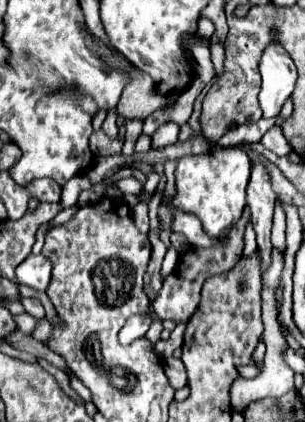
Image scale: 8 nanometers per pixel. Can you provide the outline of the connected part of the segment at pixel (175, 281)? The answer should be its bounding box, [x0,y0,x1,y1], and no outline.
[149,209,251,323]

